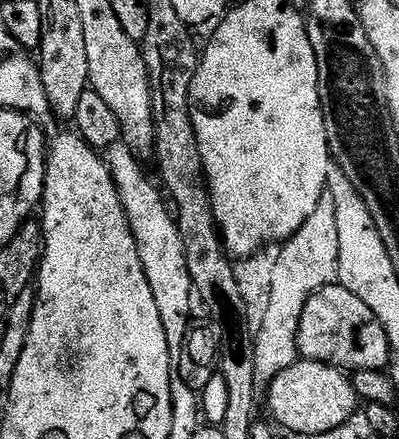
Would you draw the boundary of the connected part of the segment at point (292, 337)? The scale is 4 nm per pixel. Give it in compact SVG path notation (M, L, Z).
M327 189L310 219L281 246L282 259L274 271L272 305L260 340L253 344L257 384L269 384L272 379L299 360L297 335L306 303L320 289L333 284L339 276L341 244L338 231L335 196Z

